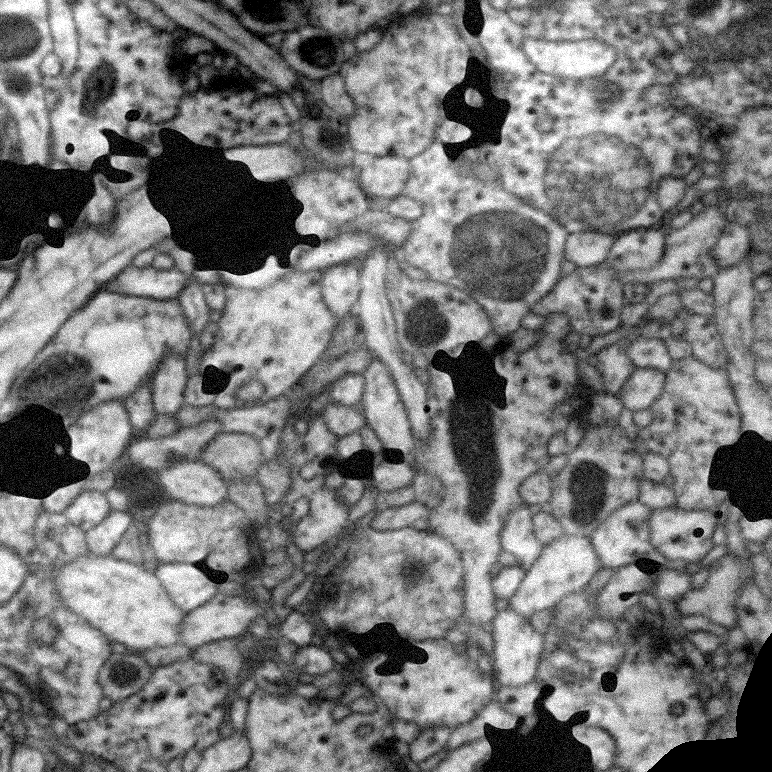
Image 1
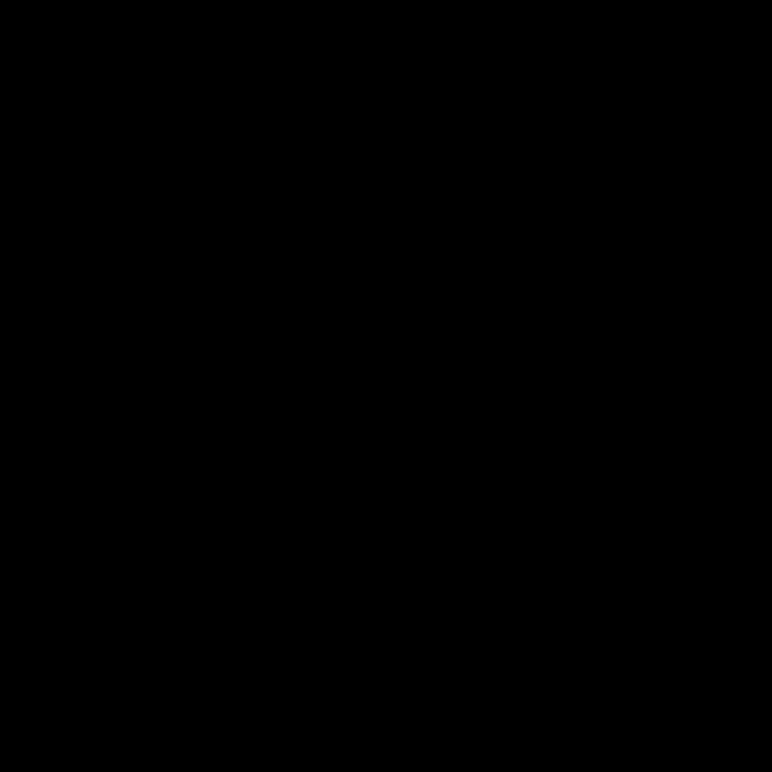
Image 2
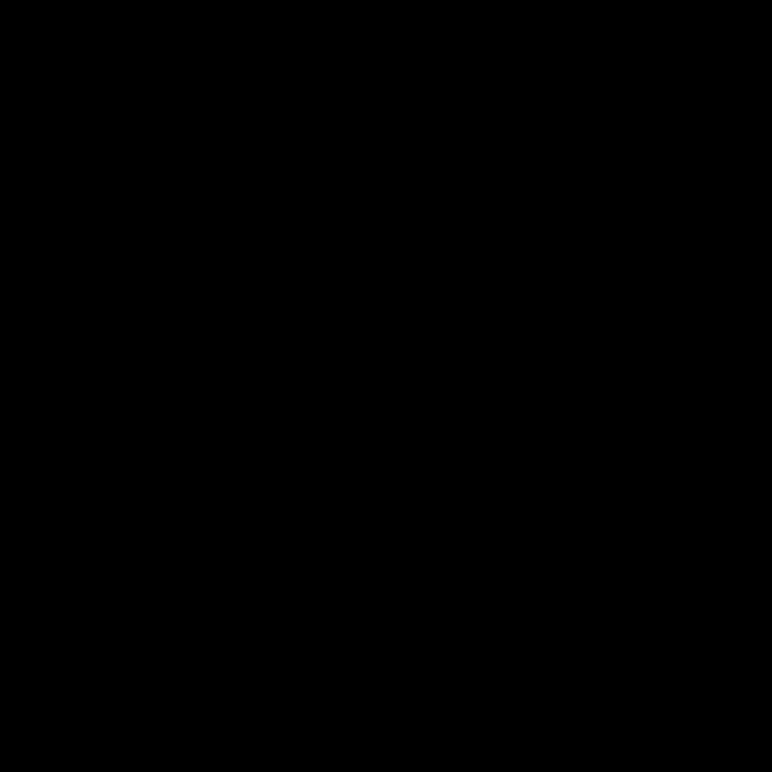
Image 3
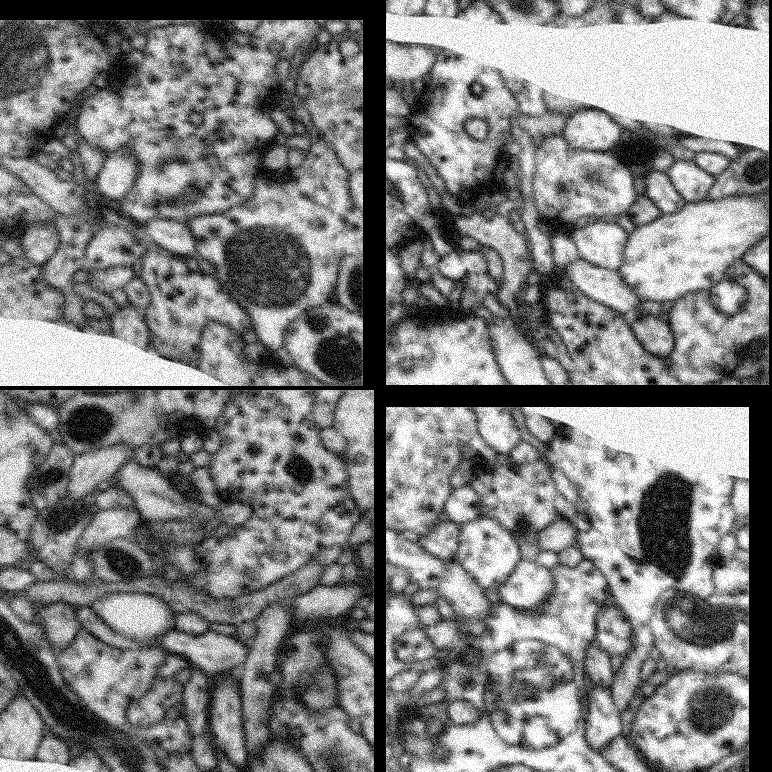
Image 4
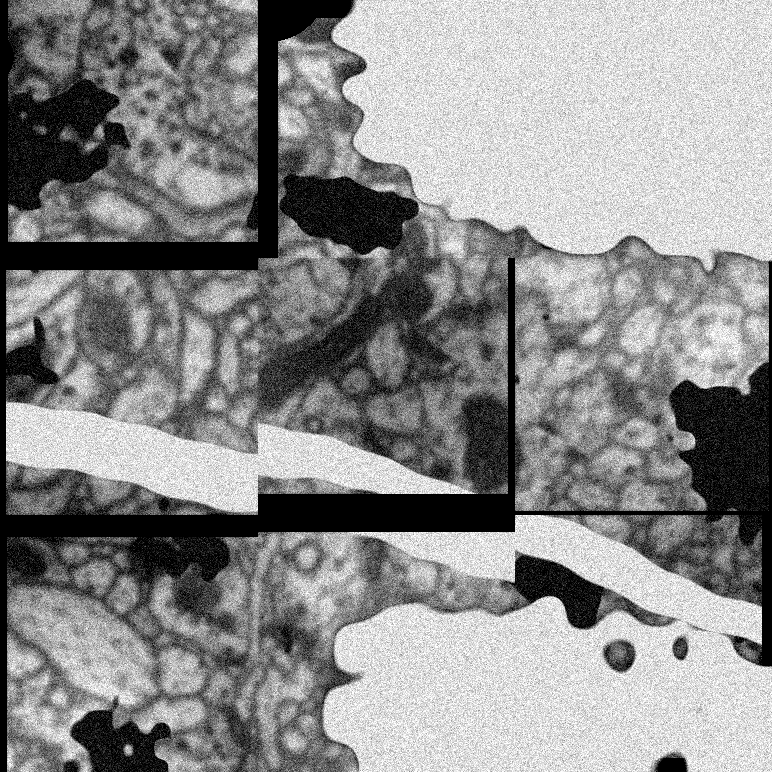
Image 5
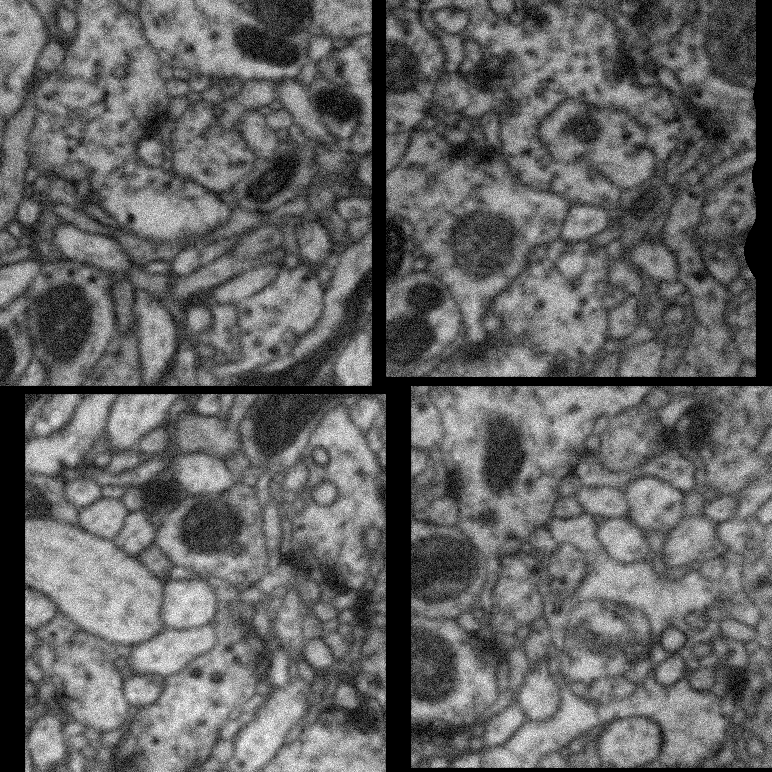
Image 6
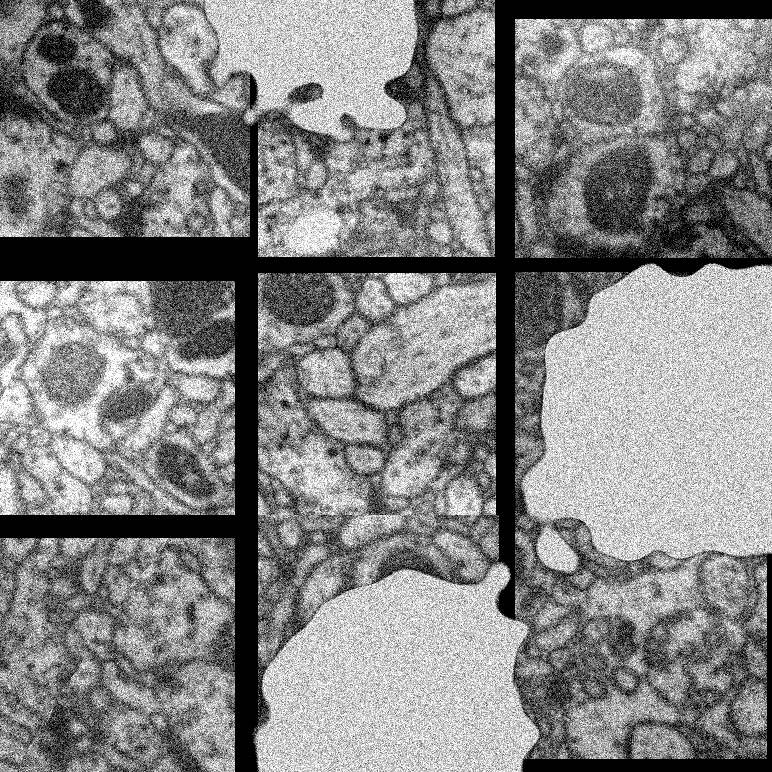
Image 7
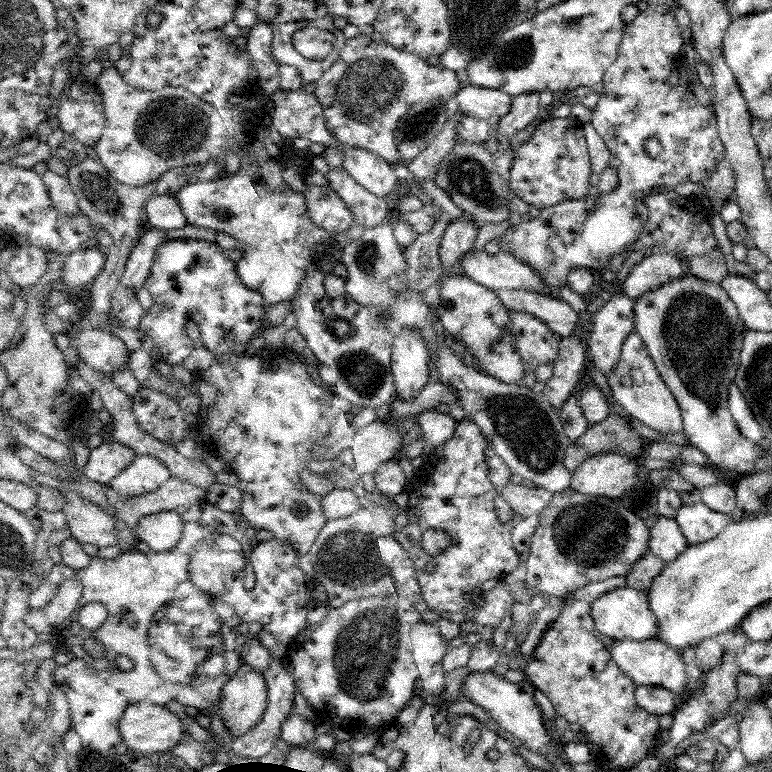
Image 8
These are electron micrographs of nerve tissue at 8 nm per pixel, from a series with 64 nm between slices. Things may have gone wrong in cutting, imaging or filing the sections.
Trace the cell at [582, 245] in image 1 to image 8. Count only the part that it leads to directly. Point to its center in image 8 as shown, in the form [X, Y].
[164, 212]

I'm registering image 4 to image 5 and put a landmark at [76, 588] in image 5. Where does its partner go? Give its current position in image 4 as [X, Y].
[710, 193]

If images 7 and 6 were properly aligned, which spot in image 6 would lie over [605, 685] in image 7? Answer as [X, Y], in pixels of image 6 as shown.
[689, 677]

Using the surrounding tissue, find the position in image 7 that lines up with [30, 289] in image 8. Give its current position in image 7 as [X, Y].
[22, 566]

